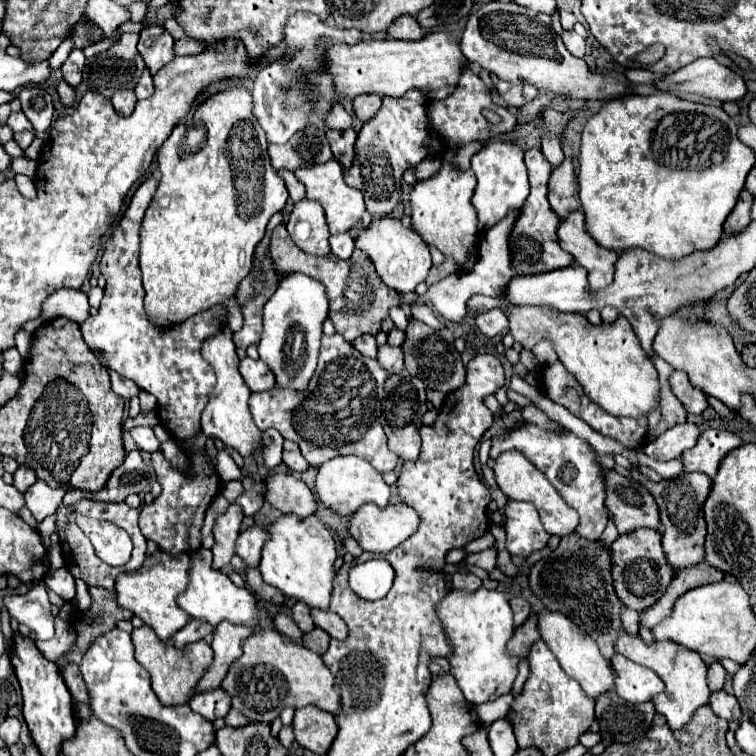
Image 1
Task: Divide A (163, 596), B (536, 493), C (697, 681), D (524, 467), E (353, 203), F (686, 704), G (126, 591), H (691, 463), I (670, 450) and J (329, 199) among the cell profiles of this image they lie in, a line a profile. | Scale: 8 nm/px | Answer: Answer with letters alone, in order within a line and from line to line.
A G
B D
C F
E J
H
I

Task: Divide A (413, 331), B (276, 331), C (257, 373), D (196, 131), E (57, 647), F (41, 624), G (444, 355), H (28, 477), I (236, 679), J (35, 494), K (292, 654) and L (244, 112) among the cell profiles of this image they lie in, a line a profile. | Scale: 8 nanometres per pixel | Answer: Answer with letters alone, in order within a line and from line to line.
A G
B
C
D L
E
F
H
I K
J

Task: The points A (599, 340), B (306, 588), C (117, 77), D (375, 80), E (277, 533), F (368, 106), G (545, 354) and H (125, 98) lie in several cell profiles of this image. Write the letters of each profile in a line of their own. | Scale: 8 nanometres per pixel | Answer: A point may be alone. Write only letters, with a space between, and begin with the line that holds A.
A
B E
C
D
F
G
H

